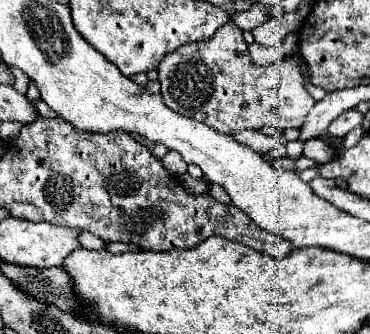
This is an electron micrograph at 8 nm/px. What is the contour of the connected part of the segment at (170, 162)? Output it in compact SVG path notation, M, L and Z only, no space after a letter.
M168 151L164 157L162 157L162 163L168 173L172 173L175 176L182 176L187 172L188 165L185 161L182 161L182 155L176 151Z

